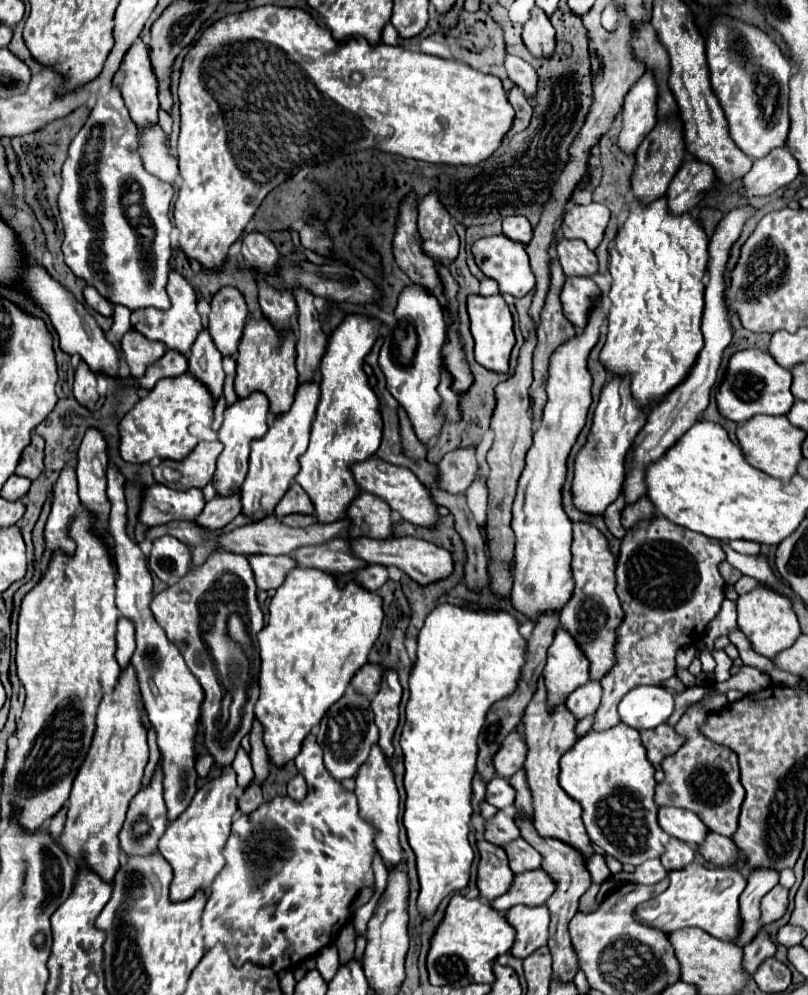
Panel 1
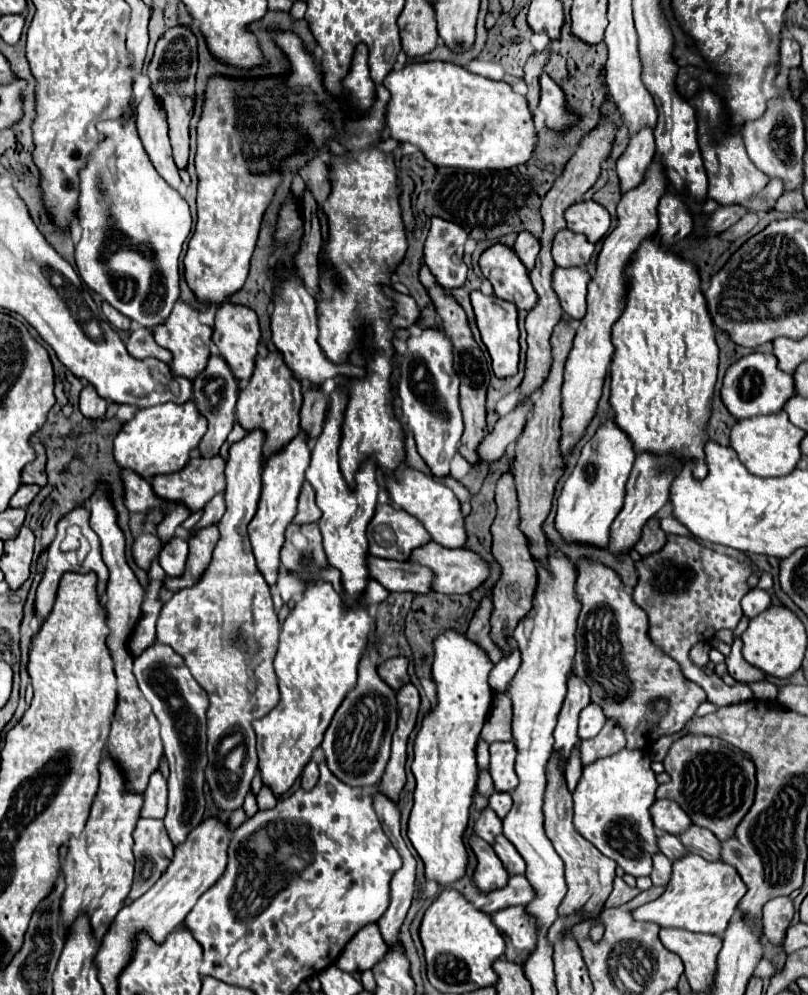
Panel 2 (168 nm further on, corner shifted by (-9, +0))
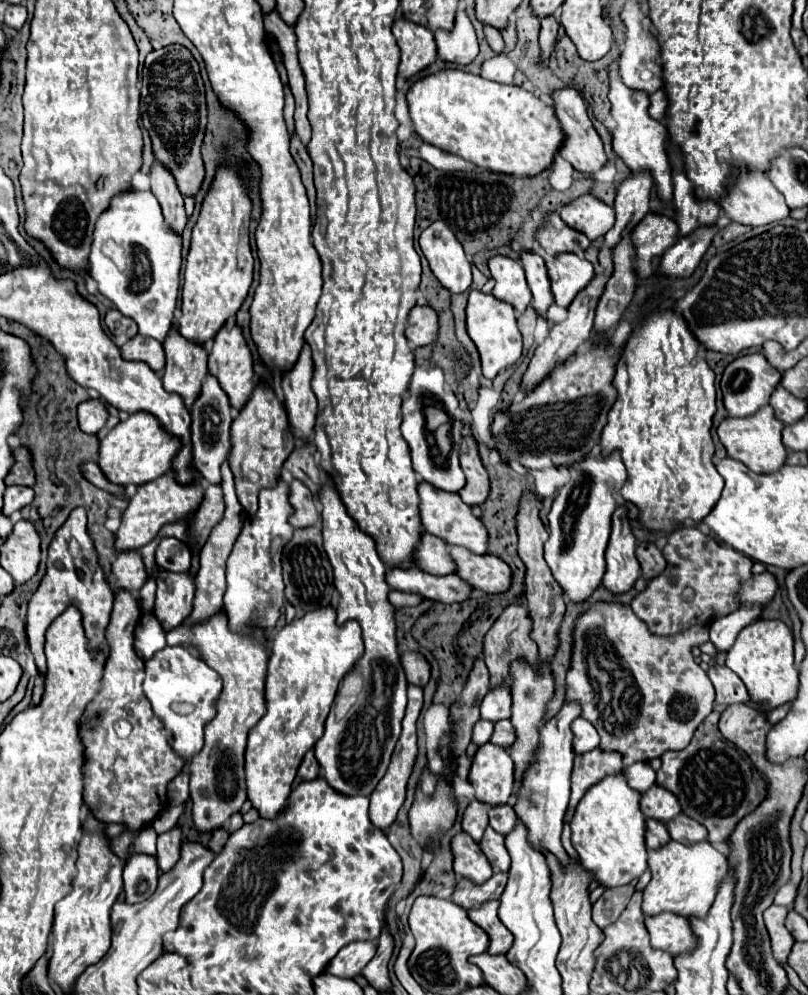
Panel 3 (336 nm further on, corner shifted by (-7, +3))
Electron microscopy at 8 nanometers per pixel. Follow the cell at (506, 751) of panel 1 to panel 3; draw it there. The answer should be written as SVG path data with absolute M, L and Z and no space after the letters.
M491 742L479 746L469 770L469 782L475 788L475 800L487 806L507 804L513 794L515 766L505 748Z

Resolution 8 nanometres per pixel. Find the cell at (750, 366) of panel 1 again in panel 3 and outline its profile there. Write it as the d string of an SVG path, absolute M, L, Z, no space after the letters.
M745 354L735 358L721 376L721 392L723 392L723 406L729 416L751 416L755 410L767 404L771 392L781 382L781 372L771 368L763 354Z

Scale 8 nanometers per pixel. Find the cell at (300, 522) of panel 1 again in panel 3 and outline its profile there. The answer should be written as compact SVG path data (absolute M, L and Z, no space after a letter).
M301 528L293 532L293 538L283 550L283 582L285 582L285 600L295 606L301 614L307 610L317 610L319 606L329 606L333 596L333 568L327 560L321 542L321 528Z

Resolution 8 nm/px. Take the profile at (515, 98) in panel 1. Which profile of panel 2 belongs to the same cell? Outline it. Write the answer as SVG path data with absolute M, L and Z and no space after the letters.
M537 55L531 57L525 65L525 83L527 83L527 101L529 101L529 109L535 111L539 105L539 75L543 73L543 65L545 65L545 57L547 55Z

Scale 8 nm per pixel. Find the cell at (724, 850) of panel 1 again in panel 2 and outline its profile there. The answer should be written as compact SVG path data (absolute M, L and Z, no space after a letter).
M691 825L683 835L679 835L679 839L691 853L697 853L707 861L721 859L721 841L709 829Z

